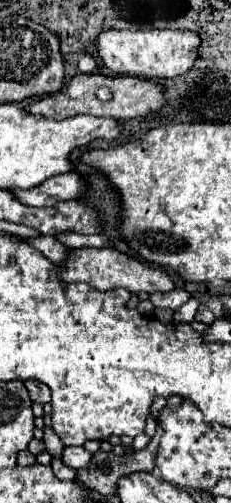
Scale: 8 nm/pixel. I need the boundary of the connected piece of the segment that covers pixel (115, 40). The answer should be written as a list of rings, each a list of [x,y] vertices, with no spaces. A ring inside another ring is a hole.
[[[153,29],[153,31],[103,31],[97,37],[97,51],[103,65],[115,75],[133,77],[177,77],[189,71],[197,59],[199,35],[179,29]]]

